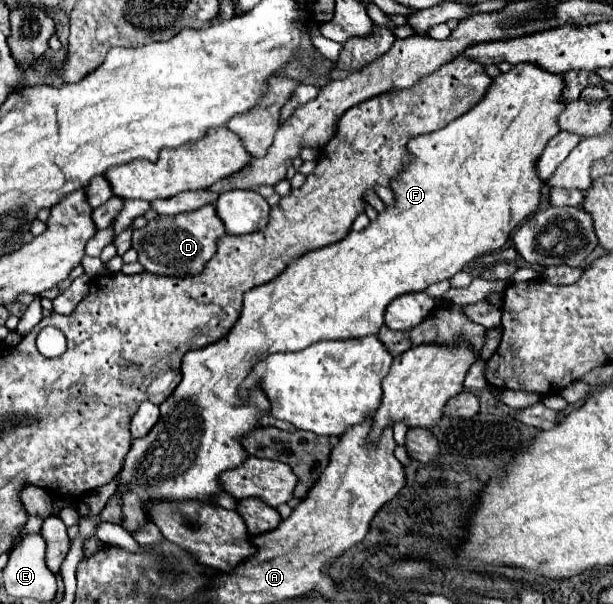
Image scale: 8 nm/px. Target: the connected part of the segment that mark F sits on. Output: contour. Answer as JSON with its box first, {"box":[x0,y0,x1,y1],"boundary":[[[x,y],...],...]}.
{"box":[119,63,563,535],"boundary":[[[527,63],[515,65],[509,73],[495,77],[483,101],[471,111],[439,131],[409,141],[413,161],[405,167],[401,177],[393,181],[395,205],[379,213],[375,223],[369,223],[361,233],[351,231],[335,245],[303,255],[301,261],[293,261],[273,281],[245,293],[243,311],[233,331],[225,339],[205,349],[189,351],[183,357],[183,379],[161,405],[161,419],[145,437],[133,441],[119,479],[119,487],[125,487],[121,495],[121,527],[125,531],[135,535],[149,521],[149,503],[201,501],[211,505],[213,495],[225,493],[221,473],[249,459],[241,441],[253,433],[253,429],[261,427],[259,419],[269,417],[269,399],[259,385],[249,391],[247,401],[241,399],[237,391],[257,361],[263,361],[269,353],[305,349],[315,341],[343,341],[377,335],[385,323],[385,309],[395,297],[425,291],[433,283],[451,279],[467,263],[485,253],[499,251],[507,243],[511,231],[537,211],[543,183],[535,175],[535,163],[547,141],[559,133],[557,117],[563,111],[559,105],[561,89],[561,75],[547,73]]]}

